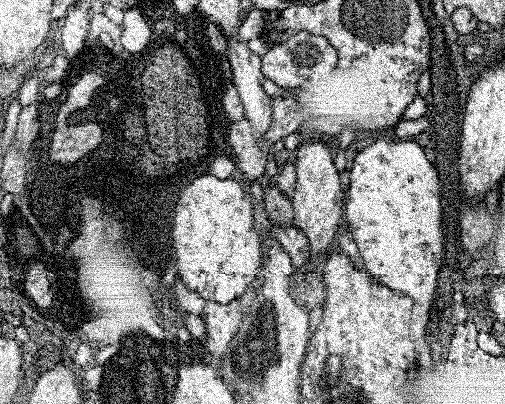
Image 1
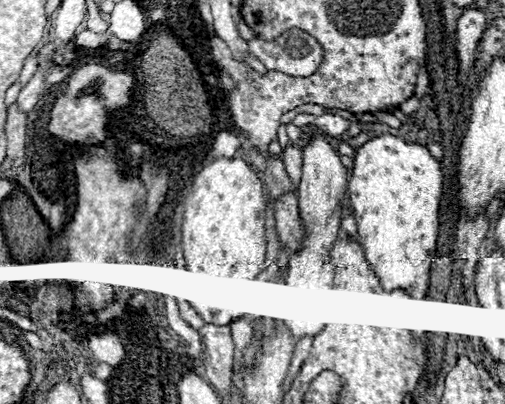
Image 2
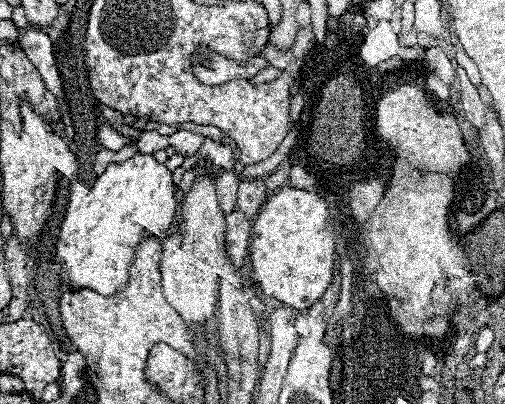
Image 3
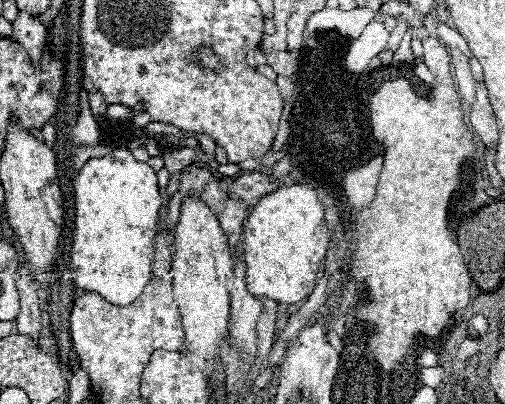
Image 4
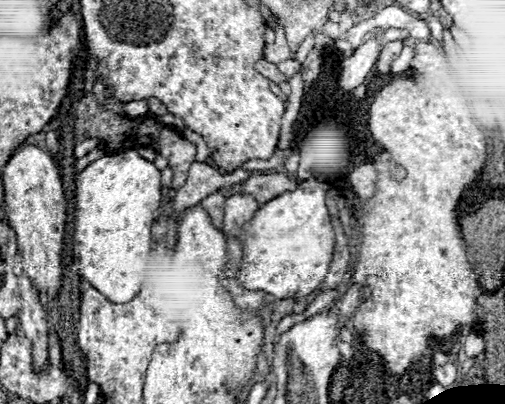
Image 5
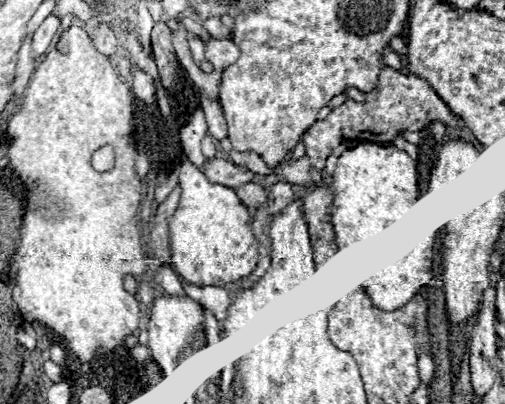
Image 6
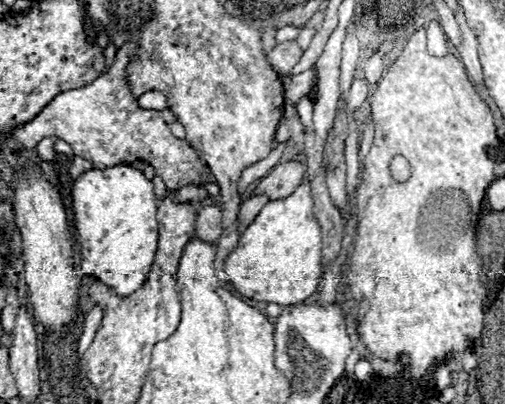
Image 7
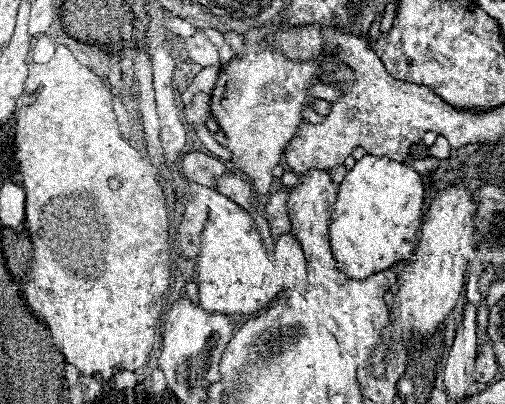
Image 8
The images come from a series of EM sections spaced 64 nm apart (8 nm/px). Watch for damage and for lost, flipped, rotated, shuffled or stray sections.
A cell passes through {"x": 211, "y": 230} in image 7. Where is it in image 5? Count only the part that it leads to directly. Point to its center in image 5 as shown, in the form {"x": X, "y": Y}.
{"x": 213, "y": 203}

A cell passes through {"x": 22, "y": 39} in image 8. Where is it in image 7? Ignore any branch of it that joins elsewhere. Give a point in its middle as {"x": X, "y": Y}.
{"x": 467, "y": 51}

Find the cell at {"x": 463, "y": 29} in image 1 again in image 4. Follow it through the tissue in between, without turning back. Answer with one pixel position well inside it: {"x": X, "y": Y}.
{"x": 33, "y": 0}

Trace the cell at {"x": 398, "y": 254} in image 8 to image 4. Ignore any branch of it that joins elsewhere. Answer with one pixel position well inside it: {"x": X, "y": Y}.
{"x": 116, "y": 200}

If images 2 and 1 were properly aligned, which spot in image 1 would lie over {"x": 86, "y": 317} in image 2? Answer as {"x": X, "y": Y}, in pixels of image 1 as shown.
{"x": 79, "y": 310}

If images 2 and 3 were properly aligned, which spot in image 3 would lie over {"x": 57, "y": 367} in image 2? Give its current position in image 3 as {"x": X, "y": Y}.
{"x": 462, "y": 381}

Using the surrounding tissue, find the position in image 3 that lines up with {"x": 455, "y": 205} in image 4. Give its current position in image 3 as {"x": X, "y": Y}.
{"x": 463, "y": 208}

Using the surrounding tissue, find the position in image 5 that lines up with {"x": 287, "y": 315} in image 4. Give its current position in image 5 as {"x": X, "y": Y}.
{"x": 287, "y": 313}

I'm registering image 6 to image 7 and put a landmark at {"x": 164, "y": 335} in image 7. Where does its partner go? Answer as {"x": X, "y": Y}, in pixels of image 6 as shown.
{"x": 339, "y": 343}

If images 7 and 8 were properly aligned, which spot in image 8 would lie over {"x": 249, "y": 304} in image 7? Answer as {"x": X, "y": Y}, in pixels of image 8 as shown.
{"x": 259, "y": 311}

